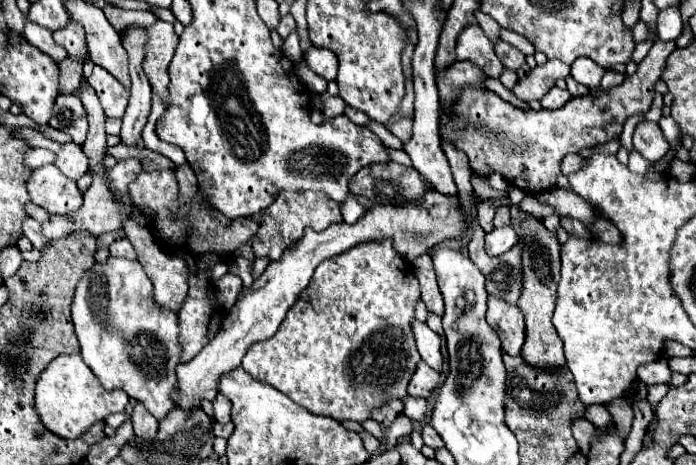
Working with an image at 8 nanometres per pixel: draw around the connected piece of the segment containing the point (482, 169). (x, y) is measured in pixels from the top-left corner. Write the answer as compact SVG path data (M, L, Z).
M657 39L633 77L625 77L621 85L607 91L573 97L571 103L555 111L523 111L491 91L461 87L457 101L441 109L439 135L469 157L469 165L477 175L499 173L509 185L519 187L527 195L549 191L557 183L561 159L567 153L579 153L581 149L619 139L625 119L651 109L653 85L673 49L673 41L665 43Z

